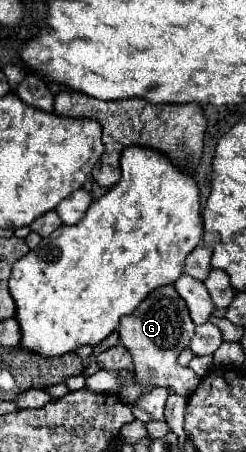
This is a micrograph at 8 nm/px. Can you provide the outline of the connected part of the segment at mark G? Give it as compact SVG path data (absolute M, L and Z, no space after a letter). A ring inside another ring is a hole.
M166 284L162 288L156 288L152 294L148 294L140 306L136 308L134 314L124 316L120 320L120 342L128 348L128 352L134 358L134 376L136 382L132 386L126 386L122 390L122 396L126 404L138 402L140 396L150 392L154 386L166 386L182 396L190 396L194 392L200 376L192 372L190 368L184 368L178 364L178 354L180 350L188 348L190 338L194 336L194 322L188 314L186 302L180 298L176 288L172 284Z

